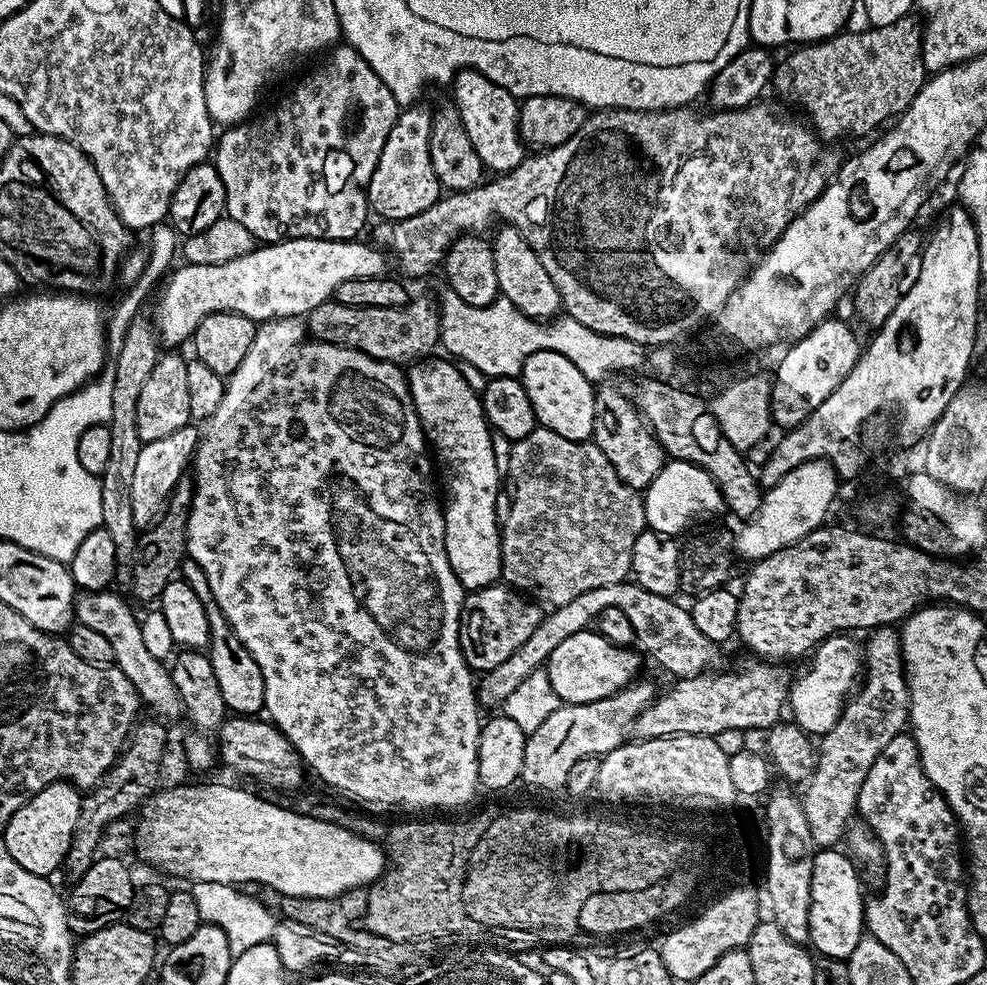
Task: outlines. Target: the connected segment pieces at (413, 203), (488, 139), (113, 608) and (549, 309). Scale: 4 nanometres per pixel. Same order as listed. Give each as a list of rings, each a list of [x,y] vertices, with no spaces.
[[[405,107],[397,115],[368,183],[369,209],[388,222],[410,218],[410,214],[422,214],[426,206],[434,206],[434,202],[442,195],[440,183],[434,174],[434,166],[430,166],[433,109],[420,107]]]
[[[464,68],[456,73],[450,81],[451,88],[451,99],[462,118],[462,126],[466,126],[466,135],[470,137],[478,158],[482,158],[485,169],[492,174],[503,174],[517,168],[526,155],[526,145],[520,138],[520,104],[517,97],[473,68]]]
[[[116,590],[103,592],[81,591],[76,597],[76,620],[90,626],[90,630],[98,630],[114,646],[115,667],[130,678],[134,690],[140,695],[141,701],[153,708],[157,717],[165,721],[181,719],[182,705],[180,695],[172,681],[169,665],[163,660],[154,658],[150,650],[142,643],[142,630],[138,616],[132,613],[132,608],[116,593]]]
[[[511,226],[501,227],[496,240],[491,241],[494,254],[494,270],[498,273],[498,286],[502,296],[509,299],[522,312],[532,320],[548,322],[561,311],[558,286],[550,282],[550,274],[546,274],[546,266],[542,266],[538,254],[526,242],[526,238],[517,228]]]

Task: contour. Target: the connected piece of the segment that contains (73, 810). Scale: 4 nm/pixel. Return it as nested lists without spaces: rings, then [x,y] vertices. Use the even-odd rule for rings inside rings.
[[[57,782],[34,794],[34,798],[30,798],[30,802],[26,802],[26,806],[22,806],[14,818],[10,818],[8,825],[2,829],[2,842],[6,850],[10,850],[10,858],[14,858],[22,870],[30,870],[30,874],[41,878],[61,871],[78,821],[81,797],[74,785]]]

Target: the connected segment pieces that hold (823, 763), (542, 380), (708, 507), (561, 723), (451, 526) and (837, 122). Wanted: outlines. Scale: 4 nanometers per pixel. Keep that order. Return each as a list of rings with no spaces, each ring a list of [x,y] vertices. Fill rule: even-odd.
[[[895,627],[877,628],[862,648],[862,683],[845,703],[838,722],[818,744],[816,769],[802,792],[810,838],[817,849],[836,848],[857,811],[856,799],[874,758],[886,745],[909,727],[908,677],[904,654],[900,650],[900,632]]]
[[[550,349],[530,354],[525,360],[522,379],[526,394],[530,394],[539,427],[549,428],[564,438],[576,441],[587,441],[593,435],[597,389],[569,358]]]
[[[673,459],[665,463],[664,468],[659,472],[657,478],[654,478],[651,486],[645,489],[644,504],[647,527],[651,531],[671,536],[678,536],[678,533],[704,521],[707,517],[712,518],[720,512],[723,513],[726,506],[720,488],[710,478],[708,472],[694,466],[692,463],[686,463],[685,460]]]
[[[637,679],[628,687],[598,701],[561,703],[554,714],[550,714],[550,718],[546,718],[542,726],[538,726],[538,730],[527,733],[520,780],[532,788],[541,788],[544,792],[561,791],[566,782],[566,774],[570,774],[574,762],[587,756],[604,756],[625,743],[638,714],[642,714],[642,710],[646,710],[646,706],[650,706],[658,695],[658,688],[642,679]]]
[[[436,359],[419,361],[407,369],[410,404],[418,414],[427,443],[434,449],[438,460],[440,455],[440,460],[444,463],[444,472],[448,475],[448,496],[446,492],[446,503],[443,505],[446,558],[465,590],[489,588],[501,579],[500,567],[503,566],[500,553],[502,524],[497,519],[496,511],[496,499],[502,491],[502,468],[501,465],[500,468],[496,465],[496,448],[492,445],[494,433],[484,417],[481,397],[468,385],[461,369],[451,359]]]
[[[906,15],[898,22],[890,22],[890,26],[882,26],[881,28],[873,28],[871,26],[865,27],[865,32],[851,32],[845,30],[835,36],[831,36],[829,40],[822,40],[815,44],[806,44],[797,47],[788,57],[783,61],[782,59],[776,65],[776,73],[772,75],[771,87],[776,88],[776,92],[781,101],[789,102],[793,100],[794,103],[800,104],[799,111],[806,117],[807,123],[811,125],[817,136],[825,142],[836,142],[832,140],[840,140],[843,136],[864,136],[867,132],[875,130],[879,124],[887,125],[893,118],[899,117],[901,112],[905,112],[910,106],[910,102],[914,102],[914,98],[918,94],[918,90],[922,90],[926,73],[924,70],[924,63],[922,62],[922,42],[924,41],[922,35],[921,21],[912,20],[911,15]]]

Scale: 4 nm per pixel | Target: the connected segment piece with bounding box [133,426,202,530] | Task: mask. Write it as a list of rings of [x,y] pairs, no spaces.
[[[195,427],[179,428],[166,438],[158,438],[142,446],[142,454],[138,454],[133,479],[134,522],[137,529],[154,526],[158,518],[166,514],[176,481],[189,471],[196,454],[196,446],[200,443],[202,432],[199,427]]]

